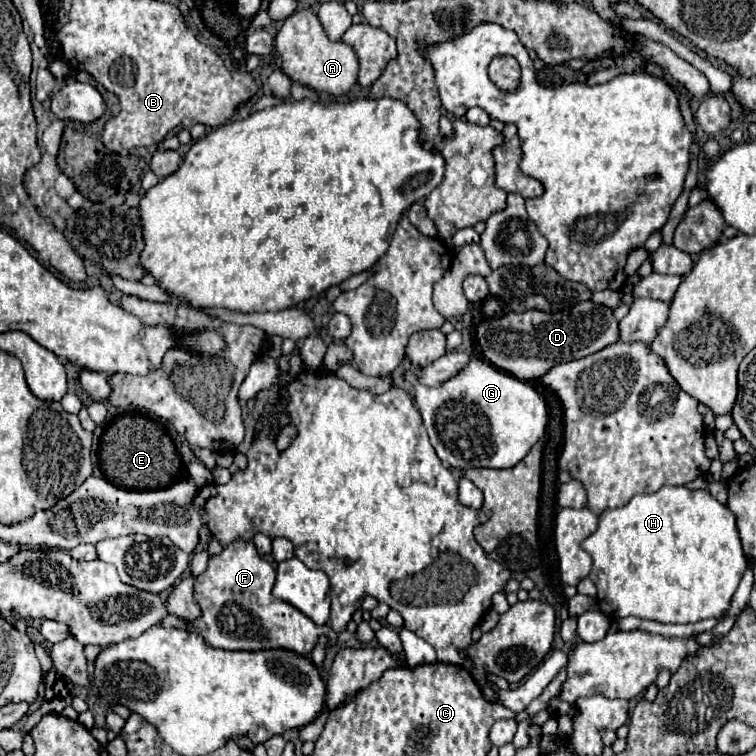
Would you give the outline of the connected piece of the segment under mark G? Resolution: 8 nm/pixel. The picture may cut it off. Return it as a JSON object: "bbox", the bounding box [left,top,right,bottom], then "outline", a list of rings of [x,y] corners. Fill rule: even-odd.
{"bbox":[416,359,549,471],"outline":[[[472,359],[464,371],[440,387],[418,383],[416,405],[442,463],[462,471],[470,467],[514,467],[536,441],[545,437],[549,419],[546,401],[530,383],[492,367],[484,359]]]}

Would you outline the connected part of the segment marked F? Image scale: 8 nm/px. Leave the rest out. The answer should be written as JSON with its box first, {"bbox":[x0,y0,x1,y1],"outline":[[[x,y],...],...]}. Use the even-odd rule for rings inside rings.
{"bbox":[188,541,338,655],"outline":[[[234,541],[220,555],[210,557],[208,569],[194,583],[194,597],[202,607],[202,617],[190,621],[188,631],[202,635],[212,647],[226,651],[260,651],[260,649],[284,649],[296,651],[296,655],[310,655],[318,643],[318,637],[326,637],[328,645],[338,643],[338,635],[330,625],[312,623],[302,611],[284,603],[272,595],[272,585],[276,581],[276,569],[272,563],[262,559],[252,541]]]}

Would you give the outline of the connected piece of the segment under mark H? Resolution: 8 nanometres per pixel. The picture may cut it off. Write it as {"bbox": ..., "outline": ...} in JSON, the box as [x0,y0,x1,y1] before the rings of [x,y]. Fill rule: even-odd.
{"bbox":[582,487,748,623],"outline":[[[662,487],[656,493],[648,493],[648,495],[634,495],[630,499],[630,503],[626,503],[624,507],[616,507],[616,509],[608,509],[600,515],[600,523],[598,529],[582,541],[582,549],[588,551],[594,559],[592,571],[590,571],[590,579],[594,581],[598,593],[596,599],[604,599],[604,613],[608,613],[610,619],[624,619],[624,617],[640,617],[640,619],[650,619],[650,621],[658,621],[658,623],[696,623],[700,619],[710,619],[710,617],[720,617],[728,605],[730,599],[734,595],[734,591],[738,589],[738,583],[746,571],[748,559],[742,551],[742,543],[740,543],[740,535],[738,535],[738,527],[736,527],[736,517],[732,515],[732,511],[728,507],[724,507],[722,503],[718,503],[706,489],[686,489],[686,487]]]}

